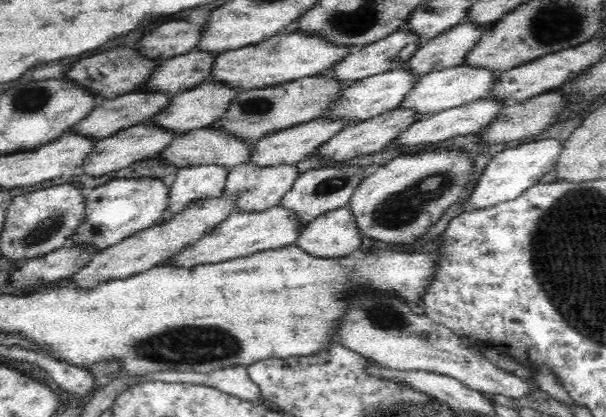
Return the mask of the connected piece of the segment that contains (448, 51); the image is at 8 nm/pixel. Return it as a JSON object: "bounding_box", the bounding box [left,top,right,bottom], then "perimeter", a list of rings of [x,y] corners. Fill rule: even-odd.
{"bounding_box":[404,20,486,75],"perimeter":[[[470,20],[454,26],[419,46],[404,69],[425,75],[463,64],[486,30],[486,26],[476,26]]]}

